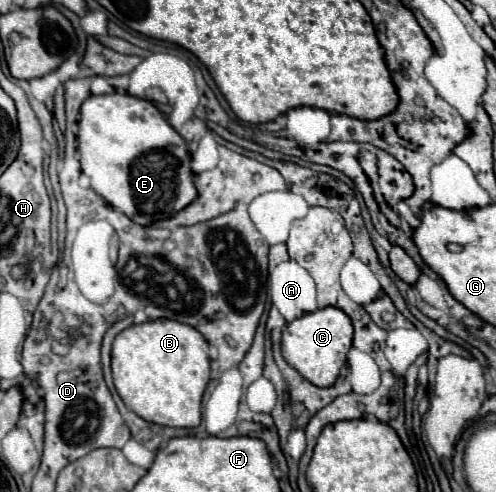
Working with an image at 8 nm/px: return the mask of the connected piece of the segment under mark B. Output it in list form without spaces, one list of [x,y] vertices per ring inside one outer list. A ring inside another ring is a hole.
[[[147,320],[133,324],[113,340],[113,382],[129,410],[143,420],[195,428],[201,420],[201,398],[209,382],[209,344],[189,324],[177,320]]]

